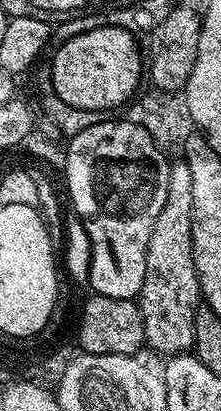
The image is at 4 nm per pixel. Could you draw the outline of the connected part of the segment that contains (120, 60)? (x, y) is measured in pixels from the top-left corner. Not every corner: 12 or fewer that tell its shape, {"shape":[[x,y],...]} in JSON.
{"shape":[[104,25],[49,64],[57,97],[110,112],[136,94],[137,39]]}

